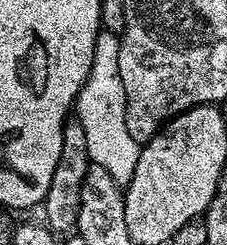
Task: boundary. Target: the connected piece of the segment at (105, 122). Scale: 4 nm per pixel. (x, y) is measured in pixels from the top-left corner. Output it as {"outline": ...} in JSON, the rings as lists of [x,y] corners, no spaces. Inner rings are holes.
{"outline":[[[105,29],[99,31],[96,49],[92,53],[92,69],[74,100],[73,110],[80,125],[84,125],[91,164],[104,169],[117,183],[125,185],[132,181],[132,173],[136,173],[136,161],[142,149],[132,133],[128,133],[124,81],[120,81],[121,44],[119,36]]]}

